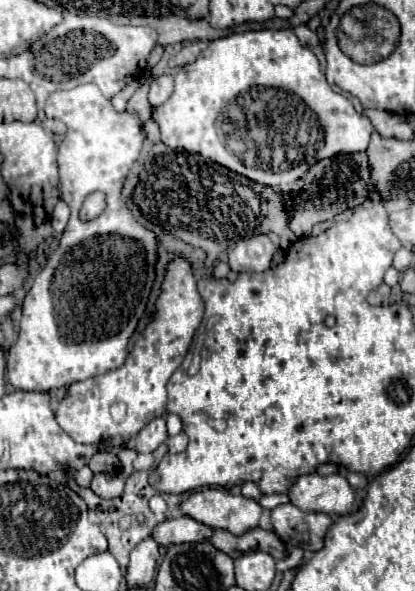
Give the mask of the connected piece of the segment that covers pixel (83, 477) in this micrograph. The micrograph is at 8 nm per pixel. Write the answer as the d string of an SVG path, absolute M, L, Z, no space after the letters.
M82 467L82 469L66 469L70 479L74 479L80 487L88 487L88 481L92 479L92 471L88 467Z

